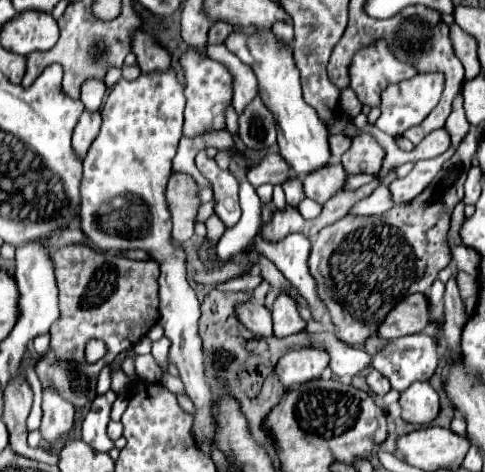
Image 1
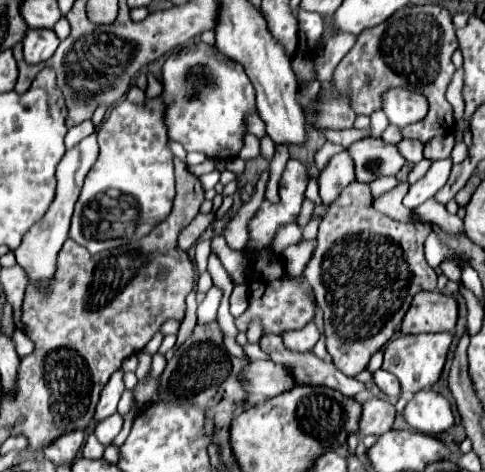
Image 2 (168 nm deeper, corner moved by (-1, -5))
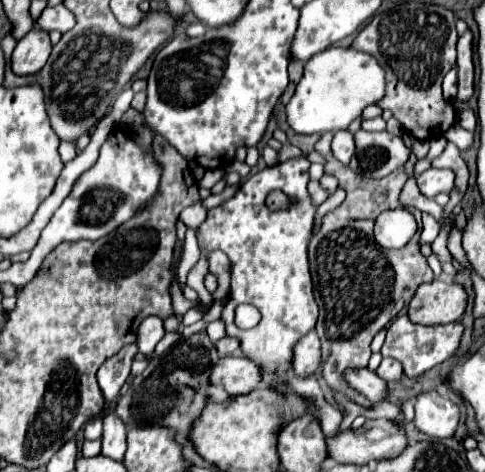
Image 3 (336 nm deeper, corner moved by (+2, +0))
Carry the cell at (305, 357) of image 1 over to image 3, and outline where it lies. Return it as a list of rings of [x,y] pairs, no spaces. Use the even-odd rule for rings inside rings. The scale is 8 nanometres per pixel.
[[[245,356],[221,358],[221,362],[217,362],[217,366],[213,366],[211,384],[223,386],[225,392],[229,392],[231,396],[249,394],[259,386],[259,382],[261,382],[259,366],[253,364]]]

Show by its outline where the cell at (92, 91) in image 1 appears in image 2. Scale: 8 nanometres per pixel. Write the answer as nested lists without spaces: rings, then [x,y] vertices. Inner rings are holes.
[[[84,121],[84,123],[76,125],[76,127],[70,129],[70,131],[66,133],[66,137],[64,137],[64,145],[66,145],[66,149],[76,147],[76,145],[78,145],[84,137],[88,137],[90,133],[94,133],[94,125],[92,125],[92,121]]]

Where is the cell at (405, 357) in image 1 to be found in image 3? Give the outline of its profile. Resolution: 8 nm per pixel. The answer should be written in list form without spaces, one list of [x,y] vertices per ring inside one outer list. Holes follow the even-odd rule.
[[[401,314],[393,322],[389,322],[387,338],[381,348],[381,354],[383,358],[395,358],[397,362],[401,362],[403,374],[407,378],[419,378],[427,370],[443,364],[447,358],[453,356],[453,352],[459,346],[461,334],[463,334],[461,322],[451,322],[443,326],[421,326],[421,324],[413,324],[405,314]]]

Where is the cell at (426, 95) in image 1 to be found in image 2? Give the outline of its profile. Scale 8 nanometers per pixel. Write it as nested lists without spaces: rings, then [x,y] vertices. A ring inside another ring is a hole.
[[[398,87],[386,91],[382,101],[384,101],[384,113],[388,121],[400,129],[424,119],[424,115],[428,113],[428,101],[410,89]]]

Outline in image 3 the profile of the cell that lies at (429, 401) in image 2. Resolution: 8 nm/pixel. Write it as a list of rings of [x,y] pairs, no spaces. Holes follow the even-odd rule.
[[[421,392],[415,398],[415,426],[431,438],[449,438],[459,424],[459,406],[439,392]]]

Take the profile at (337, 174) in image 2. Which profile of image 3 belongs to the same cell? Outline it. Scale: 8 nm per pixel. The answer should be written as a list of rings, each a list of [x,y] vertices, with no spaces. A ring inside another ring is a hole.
[[[341,130],[341,132],[335,132],[335,138],[333,138],[333,144],[331,144],[331,150],[333,150],[333,156],[341,162],[341,164],[349,164],[353,152],[355,152],[355,142],[353,142],[353,134],[349,134],[347,130]]]

